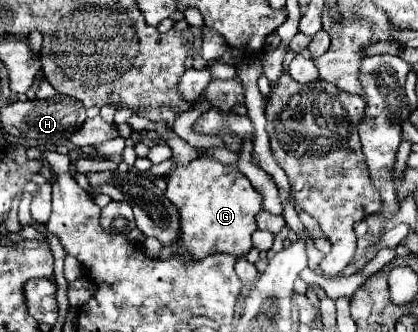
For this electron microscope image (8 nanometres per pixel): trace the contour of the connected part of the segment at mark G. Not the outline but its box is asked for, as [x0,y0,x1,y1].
[165,155,263,259]

